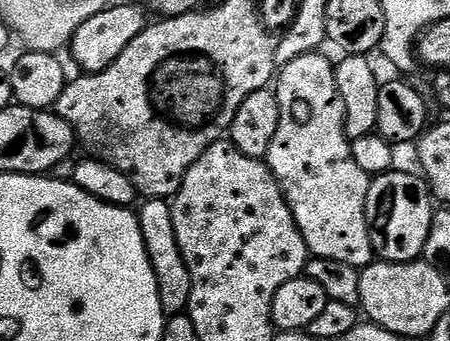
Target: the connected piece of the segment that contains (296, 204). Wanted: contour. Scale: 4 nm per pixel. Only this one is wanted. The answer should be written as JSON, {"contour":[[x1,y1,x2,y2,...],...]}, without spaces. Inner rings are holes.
{"contour":[[322,54,300,56,279,68,274,90,280,106,280,120,266,162,272,176,284,190,284,200,292,211,309,252,317,259,343,261,345,265,363,269,374,259,366,225,366,197,372,179,358,165,358,161,354,161,352,145,344,131,344,106,336,84,336,69,333,60]]}

